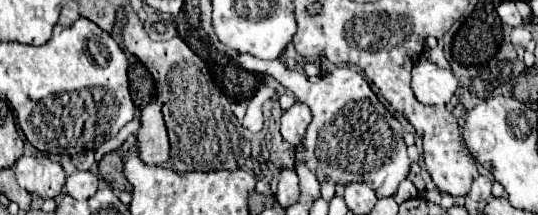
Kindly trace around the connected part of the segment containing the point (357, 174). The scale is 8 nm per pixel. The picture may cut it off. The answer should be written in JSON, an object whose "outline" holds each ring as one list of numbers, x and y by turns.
{"outline":[[252,55,238,57,244,69,262,75,272,75,312,111,312,121,302,137,302,151,298,153,298,149,294,149,294,159,304,161,308,169,316,173,318,183,326,179,342,185,362,181,374,189,378,199,396,193,398,185,408,177,412,165,406,153,406,143,402,139,404,127,378,101,368,81,358,71,350,67,340,67,312,83,304,73,286,67,282,59,262,61]]}

